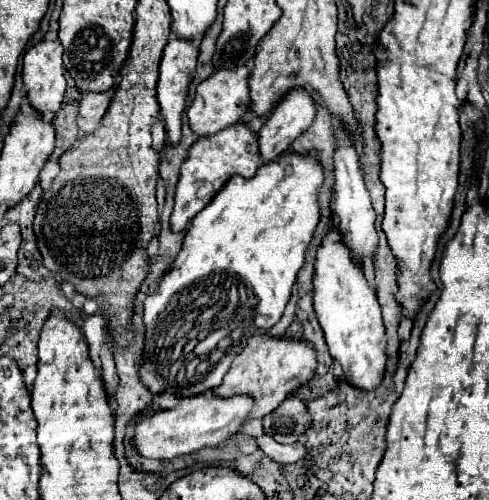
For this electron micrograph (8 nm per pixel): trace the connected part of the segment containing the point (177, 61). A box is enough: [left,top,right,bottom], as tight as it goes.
[158,37,198,143]

